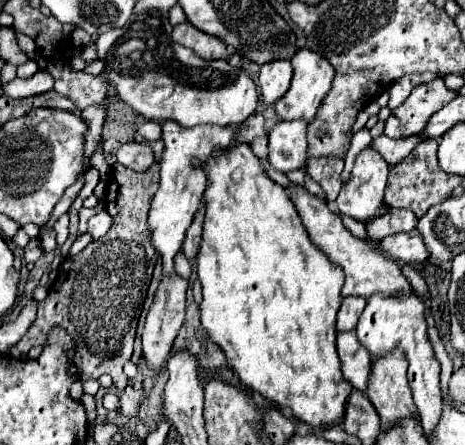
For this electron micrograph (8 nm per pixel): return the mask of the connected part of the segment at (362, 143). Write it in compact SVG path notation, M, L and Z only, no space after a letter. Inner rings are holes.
M363 128L363 130L359 130L355 136L353 136L353 140L351 140L351 148L349 148L349 152L347 152L347 156L345 156L345 170L343 170L343 180L347 180L349 178L349 174L351 174L351 168L353 168L353 160L355 160L355 156L365 148L365 146L369 146L371 144L371 134L369 134L369 130L367 128Z

